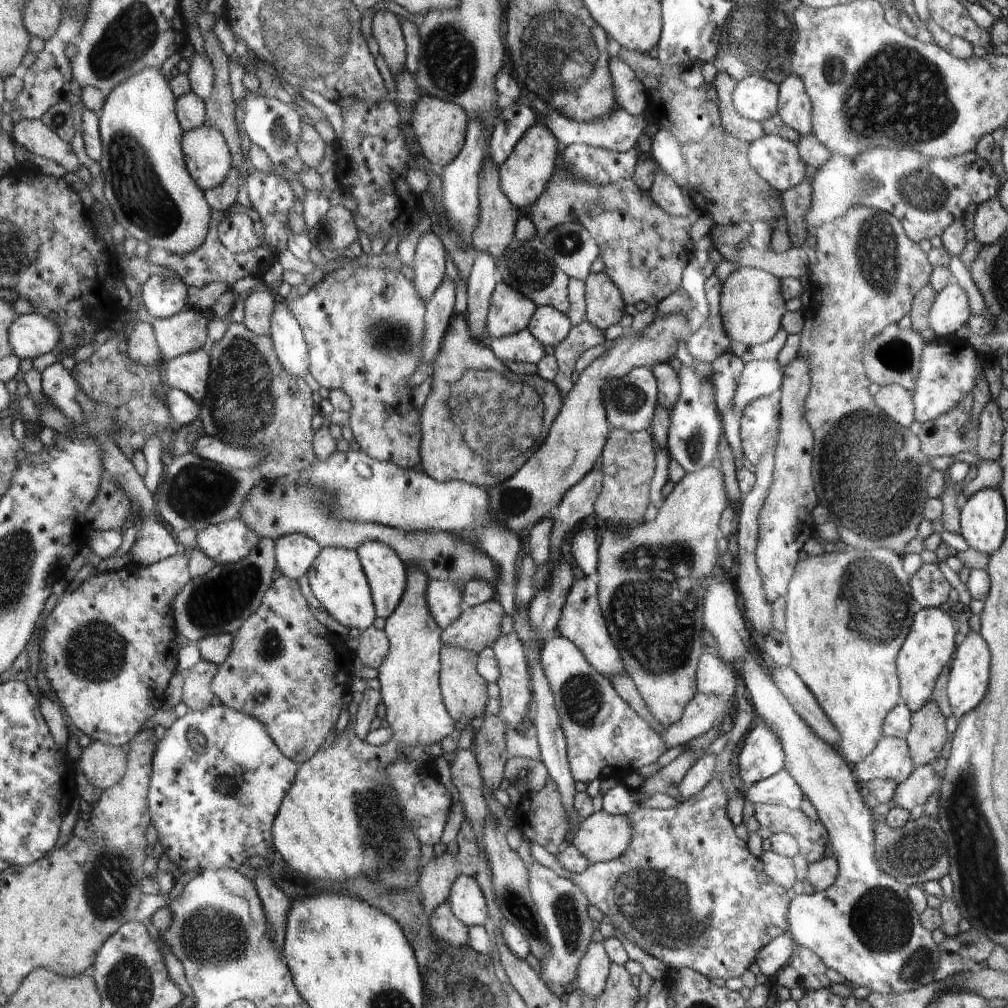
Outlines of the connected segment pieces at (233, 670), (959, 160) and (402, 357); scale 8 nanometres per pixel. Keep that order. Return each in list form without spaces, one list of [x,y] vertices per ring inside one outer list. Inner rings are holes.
[[[279,574],[263,595],[260,607],[248,618],[238,633],[235,649],[213,683],[218,702],[259,720],[280,751],[302,765],[320,751],[328,732],[338,722],[346,682],[353,674],[352,651],[342,633],[328,631],[310,614],[310,606],[295,579]]]
[[[872,148],[857,157],[834,155],[833,158],[812,179],[813,200],[810,211],[806,216],[808,228],[818,227],[820,224],[831,222],[843,216],[845,210],[852,206],[870,206],[876,210],[884,210],[896,214],[900,218],[903,230],[913,242],[920,242],[934,236],[941,236],[952,222],[960,219],[964,210],[970,204],[982,205],[998,197],[1000,190],[999,179],[995,176],[987,160],[980,159],[974,153],[967,153],[955,158],[930,159],[925,154],[910,148],[884,149]]]
[[[351,264],[329,272],[318,285],[310,287],[310,292],[304,294],[302,298],[296,298],[296,300],[281,298],[280,300],[299,323],[305,344],[307,345],[307,360],[310,374],[314,377],[314,380],[318,382],[320,387],[327,388],[329,391],[342,390],[351,399],[349,420],[352,429],[356,432],[354,440],[360,445],[360,450],[366,455],[370,455],[372,459],[392,461],[404,469],[414,469],[421,462],[421,433],[419,430],[420,422],[418,422],[418,414],[415,416],[412,400],[408,397],[407,381],[416,371],[416,368],[422,364],[423,342],[426,341],[426,302],[424,302],[424,298],[419,294],[419,291],[415,290],[415,284],[405,279],[400,271],[393,272],[382,268],[362,268]]]

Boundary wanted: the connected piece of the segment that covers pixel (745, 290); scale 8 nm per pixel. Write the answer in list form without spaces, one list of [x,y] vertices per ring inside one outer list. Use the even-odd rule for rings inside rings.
[[[736,267],[722,282],[723,290],[719,301],[725,334],[734,351],[750,349],[764,344],[778,332],[784,315],[783,288],[778,276],[755,267]]]

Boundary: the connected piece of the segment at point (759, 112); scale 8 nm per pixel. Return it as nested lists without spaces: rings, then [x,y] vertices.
[[[746,76],[736,84],[733,104],[746,119],[768,121],[779,111],[779,86],[761,77]]]

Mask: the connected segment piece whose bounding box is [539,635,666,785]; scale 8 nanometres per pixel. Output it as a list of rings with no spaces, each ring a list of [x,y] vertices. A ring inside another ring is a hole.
[[[551,635],[540,646],[539,658],[554,698],[554,709],[558,714],[562,733],[565,735],[569,770],[575,782],[588,785],[593,780],[608,779],[617,784],[624,784],[625,779],[636,773],[639,768],[660,760],[660,756],[666,752],[662,736],[629,706],[608,678],[600,675],[587,662],[584,654],[570,639],[566,639],[563,635]]]

